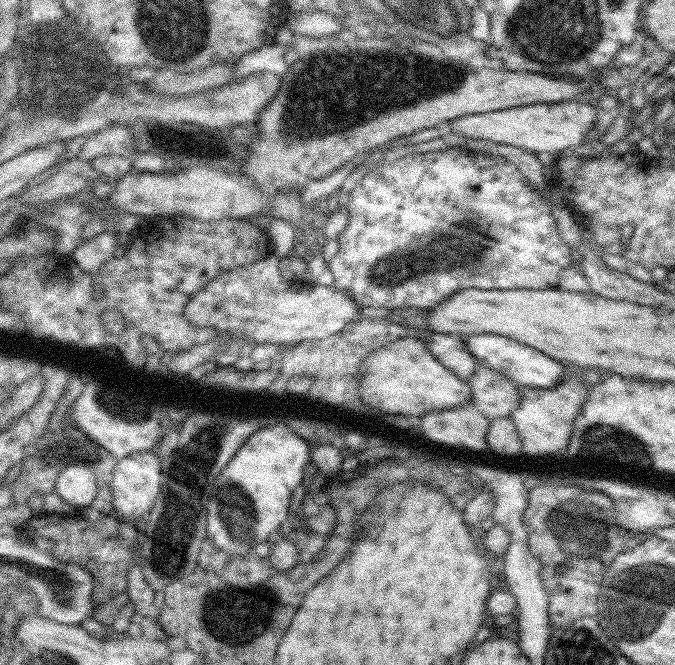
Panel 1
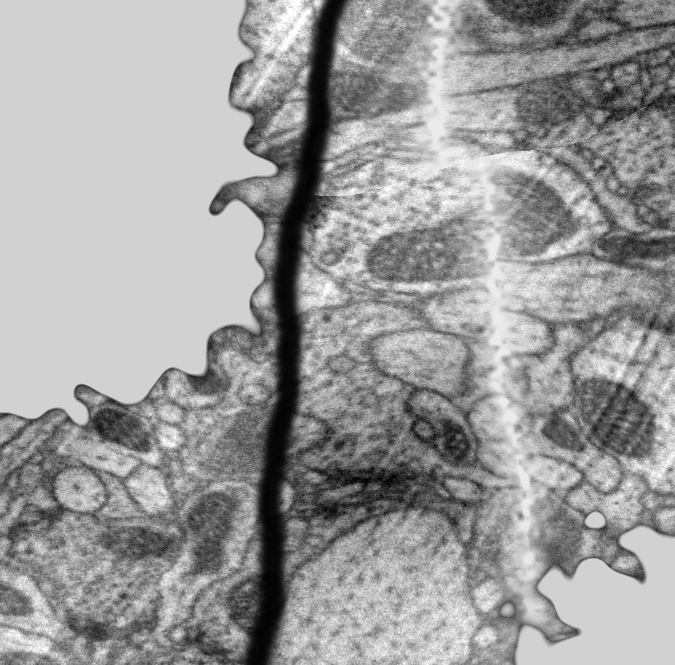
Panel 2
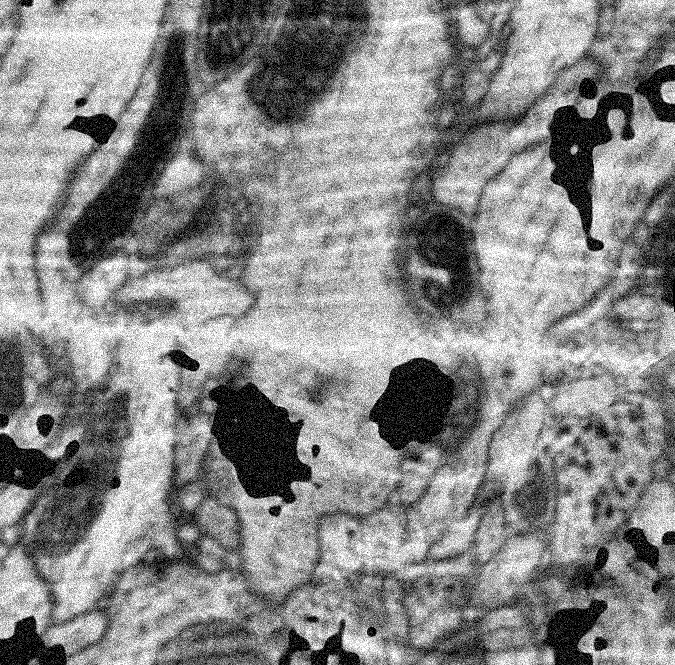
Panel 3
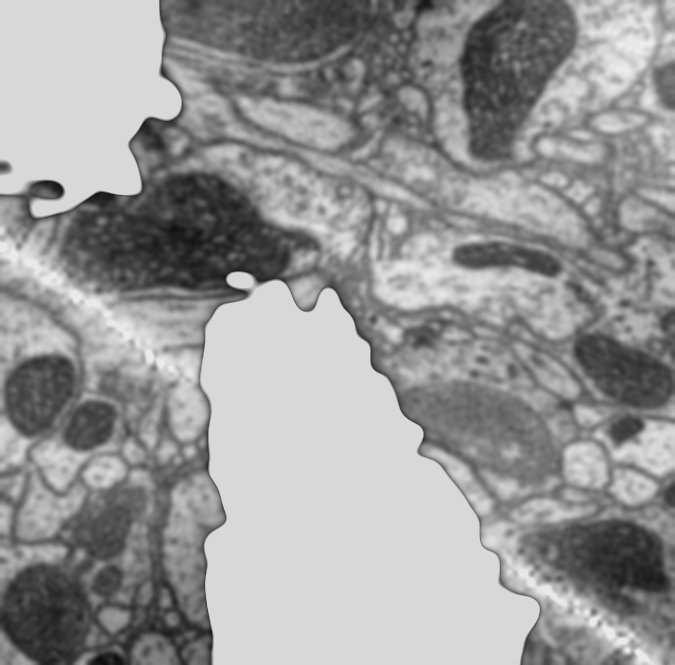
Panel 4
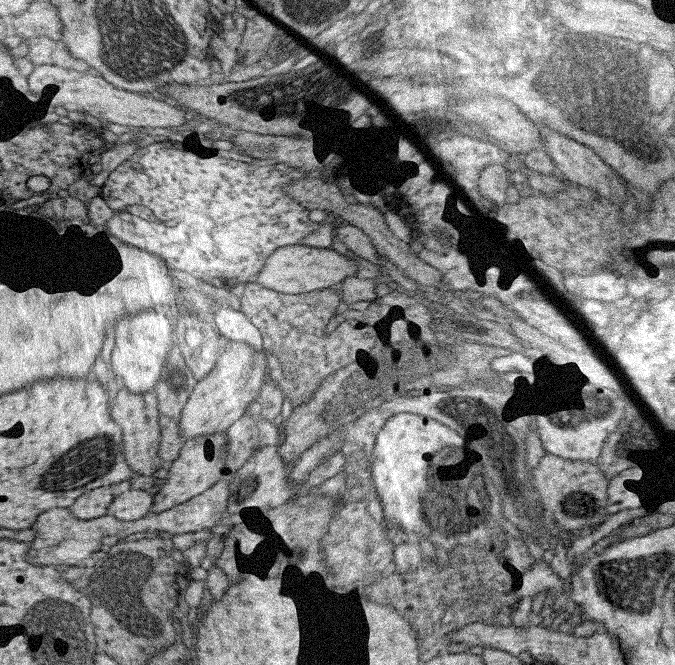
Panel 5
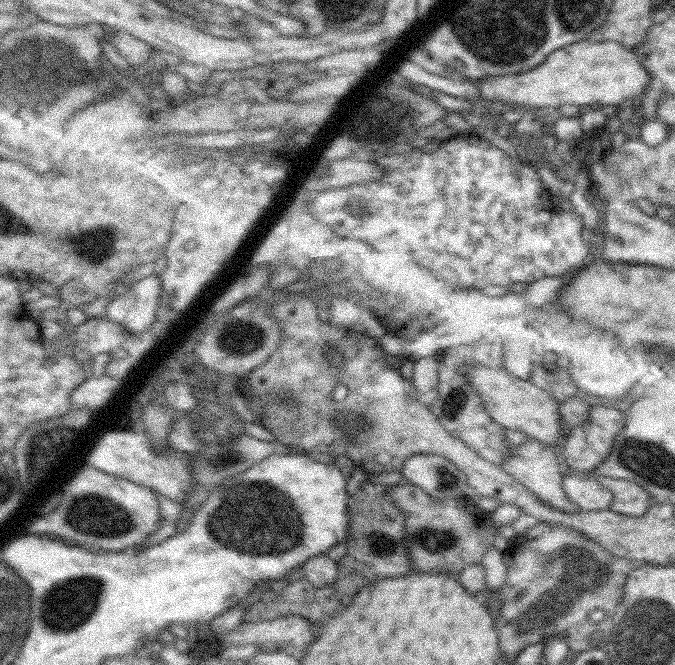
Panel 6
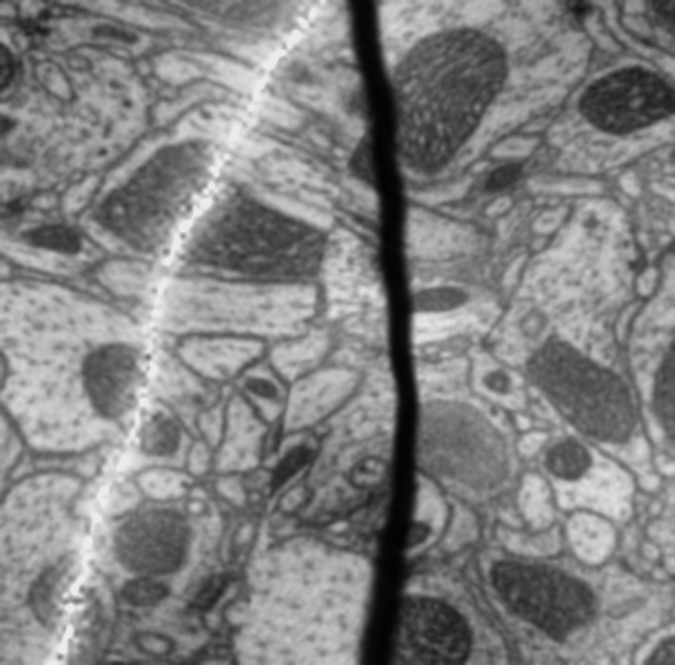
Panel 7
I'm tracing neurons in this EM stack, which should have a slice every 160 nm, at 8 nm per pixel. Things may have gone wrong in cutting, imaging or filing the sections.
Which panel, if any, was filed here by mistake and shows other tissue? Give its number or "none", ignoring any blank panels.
3

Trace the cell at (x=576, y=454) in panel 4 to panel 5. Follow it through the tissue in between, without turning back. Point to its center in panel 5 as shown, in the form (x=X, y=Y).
(x=573, y=491)

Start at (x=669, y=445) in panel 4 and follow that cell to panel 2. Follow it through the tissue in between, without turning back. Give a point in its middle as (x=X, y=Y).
(x=111, y=441)

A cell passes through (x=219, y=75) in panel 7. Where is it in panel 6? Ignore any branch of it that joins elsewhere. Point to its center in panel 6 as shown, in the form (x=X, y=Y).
(x=603, y=72)

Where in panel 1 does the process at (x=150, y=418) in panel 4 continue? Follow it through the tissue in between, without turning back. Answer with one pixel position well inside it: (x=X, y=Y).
(x=495, y=392)

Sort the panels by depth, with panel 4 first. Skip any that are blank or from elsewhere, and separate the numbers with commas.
4, 7, 2, 1, 5, 6

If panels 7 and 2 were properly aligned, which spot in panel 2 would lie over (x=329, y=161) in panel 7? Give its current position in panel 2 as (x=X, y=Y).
(x=329, y=172)

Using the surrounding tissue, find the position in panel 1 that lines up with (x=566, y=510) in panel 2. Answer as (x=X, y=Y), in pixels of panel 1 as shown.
(x=601, y=494)

